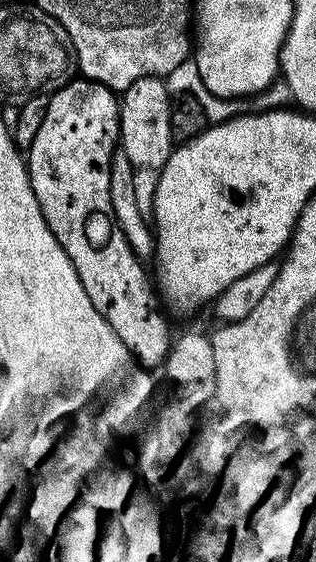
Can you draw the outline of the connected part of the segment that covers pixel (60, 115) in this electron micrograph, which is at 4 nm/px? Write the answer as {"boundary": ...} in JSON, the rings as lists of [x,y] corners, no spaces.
{"boundary":[[[76,77],[71,82],[65,84],[61,90],[54,92],[50,96],[48,108],[45,112],[45,119],[42,121],[36,137],[33,138],[31,147],[25,151],[27,175],[31,179],[31,188],[37,197],[37,205],[41,209],[41,213],[53,233],[53,237],[57,237],[61,249],[65,249],[65,253],[69,257],[73,269],[77,269],[77,277],[81,281],[81,285],[85,285],[85,293],[89,297],[89,301],[93,301],[93,309],[97,309],[97,313],[101,313],[101,317],[105,317],[105,321],[109,321],[109,329],[113,329],[113,333],[117,333],[117,337],[121,337],[121,345],[125,345],[125,349],[131,351],[141,367],[148,369],[156,369],[155,367],[162,368],[167,362],[167,354],[170,353],[173,342],[171,327],[167,324],[166,317],[163,316],[164,308],[161,306],[161,299],[157,294],[156,288],[154,286],[147,287],[147,279],[143,276],[144,264],[135,258],[129,241],[125,241],[125,233],[121,233],[121,229],[113,217],[113,201],[109,201],[109,169],[117,150],[118,141],[119,99],[116,92],[112,91],[110,87],[106,87],[104,83],[95,83],[92,79]]]}

